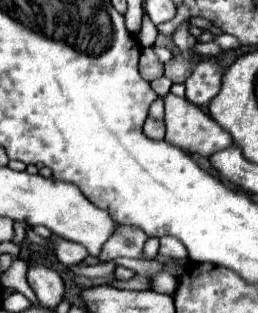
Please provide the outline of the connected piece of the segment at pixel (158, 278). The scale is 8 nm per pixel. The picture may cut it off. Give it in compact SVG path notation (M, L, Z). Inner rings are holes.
M160 272L160 274L150 276L150 278L152 278L152 288L158 290L158 292L168 292L168 294L172 294L172 292L176 290L176 286L178 286L176 278L174 278L172 274L168 274L168 272Z

